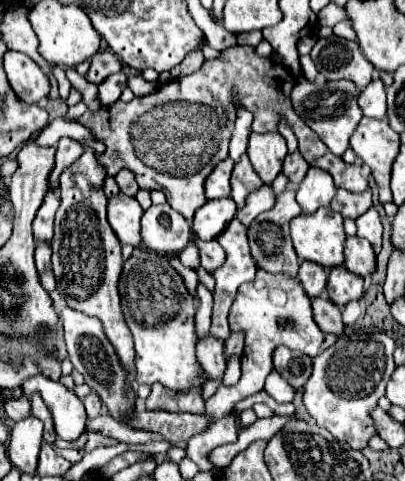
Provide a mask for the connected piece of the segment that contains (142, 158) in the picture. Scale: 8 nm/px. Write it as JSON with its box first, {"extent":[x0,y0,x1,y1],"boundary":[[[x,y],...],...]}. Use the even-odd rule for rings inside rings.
{"extent":[78,46,368,222],"boundary":[[[252,46],[228,48],[222,52],[220,58],[206,60],[198,72],[194,72],[190,76],[182,76],[182,80],[176,78],[168,84],[162,84],[156,92],[142,96],[142,98],[134,98],[128,104],[118,100],[112,106],[102,106],[96,114],[86,112],[82,118],[78,118],[78,122],[88,126],[94,132],[94,136],[106,144],[106,152],[102,156],[98,156],[98,160],[108,170],[108,176],[116,176],[116,172],[120,168],[128,168],[130,172],[136,174],[136,182],[140,184],[140,188],[162,190],[166,194],[166,202],[174,210],[178,210],[188,222],[192,222],[194,212],[200,206],[204,206],[204,202],[206,202],[206,196],[204,196],[206,176],[212,172],[212,168],[220,160],[224,160],[228,156],[228,142],[230,142],[230,134],[232,134],[232,126],[234,126],[234,118],[236,118],[236,108],[232,104],[232,88],[238,90],[242,106],[246,106],[248,110],[254,112],[254,124],[252,124],[254,132],[258,132],[258,134],[274,132],[280,116],[284,114],[288,124],[294,128],[294,134],[298,138],[298,148],[310,166],[326,170],[334,178],[336,188],[344,188],[344,190],[356,192],[356,194],[364,192],[368,188],[368,180],[362,176],[362,166],[346,164],[342,158],[334,156],[324,146],[324,142],[320,142],[320,138],[316,134],[312,134],[312,130],[308,126],[304,126],[302,118],[298,118],[298,114],[294,112],[294,108],[290,104],[290,90],[294,88],[292,74],[282,64],[274,64],[268,58],[256,56]],[[202,100],[214,100],[214,108],[204,106]]]}

